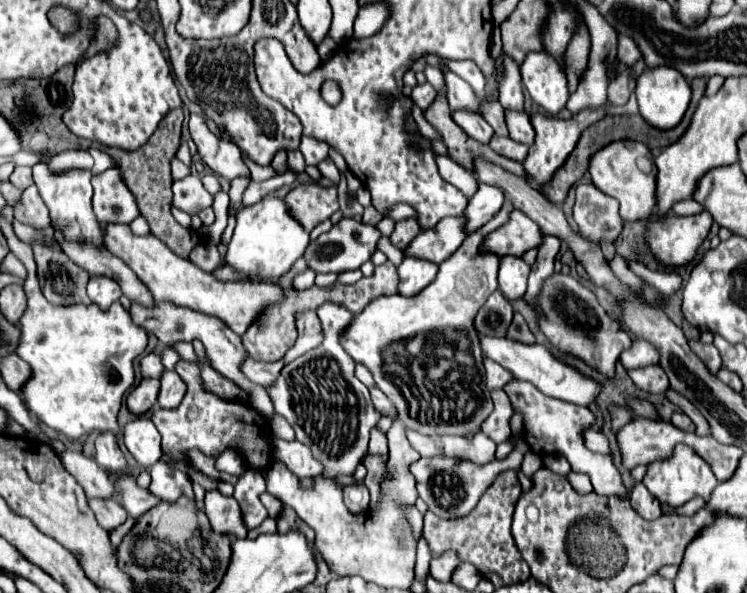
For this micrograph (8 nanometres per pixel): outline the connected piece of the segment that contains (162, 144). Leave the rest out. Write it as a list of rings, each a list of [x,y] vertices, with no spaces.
[[[181,107],[169,111],[165,115],[165,119],[161,119],[161,123],[155,129],[155,133],[151,135],[151,139],[143,147],[139,147],[139,151],[133,151],[133,181],[129,177],[129,181],[125,181],[125,185],[137,197],[139,211],[147,219],[151,233],[157,239],[161,239],[179,257],[189,257],[191,249],[197,243],[197,237],[193,237],[193,233],[189,229],[183,229],[171,215],[171,183],[173,183],[173,179],[171,179],[171,171],[169,171],[169,161],[175,157],[175,153],[179,149],[181,123],[183,123]]]

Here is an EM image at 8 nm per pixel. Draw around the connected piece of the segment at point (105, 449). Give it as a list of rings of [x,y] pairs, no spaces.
[[[101,433],[97,439],[95,439],[95,449],[97,449],[97,455],[95,455],[95,461],[107,471],[107,473],[123,473],[127,469],[127,463],[125,463],[125,457],[115,441],[113,435],[107,435],[107,433]]]

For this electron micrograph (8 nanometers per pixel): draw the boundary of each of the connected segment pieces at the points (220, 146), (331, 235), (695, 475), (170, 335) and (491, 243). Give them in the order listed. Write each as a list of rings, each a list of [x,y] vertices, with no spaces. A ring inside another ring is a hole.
[[[191,113],[189,117],[189,133],[197,145],[197,151],[205,165],[209,165],[217,175],[233,181],[237,177],[251,177],[249,167],[245,165],[241,151],[223,139],[217,139],[205,125],[203,117]]]
[[[343,217],[327,233],[321,233],[317,239],[313,239],[307,245],[303,259],[307,261],[307,267],[313,269],[315,273],[343,273],[343,271],[359,269],[373,255],[379,237],[381,233],[373,225],[365,225],[361,221]]]
[[[675,445],[675,451],[667,459],[659,459],[649,463],[647,473],[643,477],[643,485],[649,489],[651,495],[659,499],[659,503],[681,507],[683,503],[691,501],[693,497],[703,497],[705,501],[711,497],[711,491],[717,485],[717,479],[705,459],[701,459],[691,447],[687,445]]]
[[[133,303],[131,305],[131,317],[135,319],[135,325],[155,333],[155,337],[159,339],[159,343],[163,345],[173,345],[177,341],[193,341],[193,339],[201,339],[205,349],[207,349],[207,357],[211,359],[213,367],[217,371],[221,371],[223,375],[227,375],[231,381],[235,381],[235,385],[239,389],[243,389],[247,393],[247,399],[253,403],[253,407],[265,415],[265,417],[271,417],[275,415],[275,409],[273,409],[273,401],[271,397],[267,395],[267,389],[263,385],[257,385],[253,383],[251,379],[247,379],[247,375],[241,371],[245,359],[247,359],[247,349],[241,341],[239,335],[235,335],[219,317],[211,317],[211,315],[203,315],[199,311],[191,311],[187,307],[177,307],[177,305],[171,305],[171,303],[155,303],[153,309],[147,309],[147,307],[139,307],[139,303]]]
[[[513,209],[509,213],[509,219],[491,231],[483,243],[479,245],[479,253],[493,253],[497,257],[501,255],[523,255],[527,249],[537,247],[541,243],[541,231],[539,225],[529,219],[519,209]]]

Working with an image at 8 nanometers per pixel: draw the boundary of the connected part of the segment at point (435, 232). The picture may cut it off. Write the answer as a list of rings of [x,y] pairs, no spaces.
[[[445,217],[433,229],[421,231],[405,249],[405,257],[427,259],[435,265],[443,263],[467,237],[463,231],[463,217]]]

